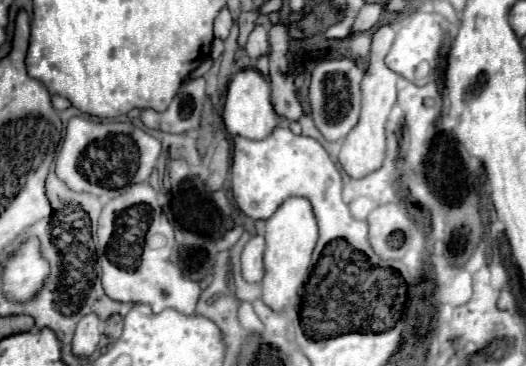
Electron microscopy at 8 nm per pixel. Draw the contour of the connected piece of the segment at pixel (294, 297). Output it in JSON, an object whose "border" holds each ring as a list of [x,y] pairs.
{"border":[[[287,198],[279,210],[265,222],[265,278],[261,282],[263,302],[273,310],[281,312],[283,308],[299,300],[299,290],[305,282],[307,266],[311,262],[311,252],[317,242],[317,222],[307,198]]]}

